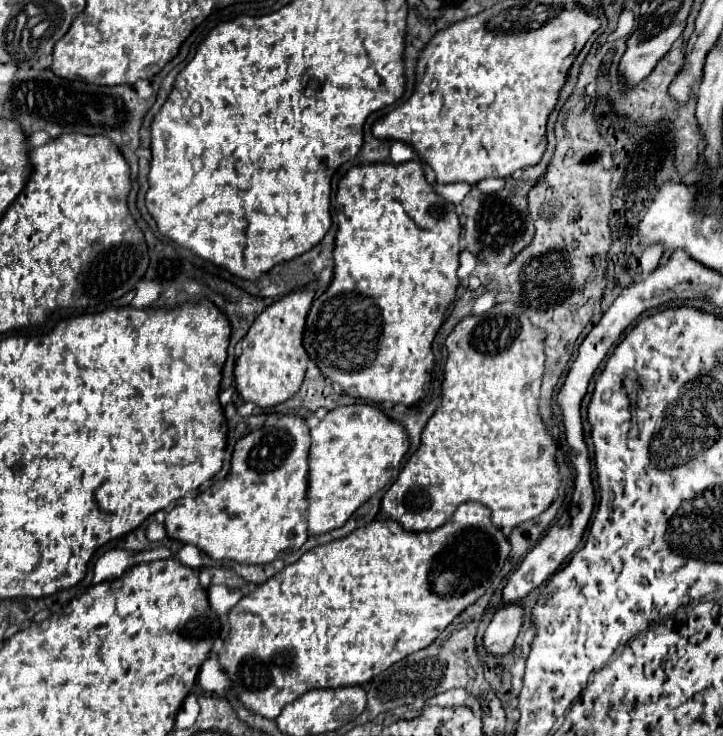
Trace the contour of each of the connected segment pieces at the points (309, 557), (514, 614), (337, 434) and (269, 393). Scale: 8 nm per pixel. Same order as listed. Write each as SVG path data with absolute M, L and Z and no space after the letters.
M464 502L444 526L440 526L432 532L406 532L400 526L400 522L396 522L396 520L374 520L368 526L358 528L356 532L352 532L346 538L340 538L340 540L334 540L324 546L316 546L316 548L308 550L306 554L302 554L302 558L298 562L286 566L282 572L272 576L268 582L260 584L254 592L242 596L242 600L232 608L232 612L228 616L230 618L230 634L228 634L228 642L226 642L226 652L220 654L218 660L224 668L224 672L230 676L232 688L236 690L236 696L240 698L240 702L248 710L252 710L264 718L276 718L286 704L294 702L296 698L300 698L304 692L308 692L312 688L338 688L338 686L366 684L376 674L384 672L386 668L400 662L402 658L430 646L458 614L462 614L468 606L472 606L490 588L492 580L498 576L500 568L504 566L508 554L510 554L508 538L502 534L502 530L498 526L492 524L490 510L480 502Z
M520 604L502 606L484 634L484 648L492 654L506 654L514 646L514 640L522 628L524 610Z
M370 404L338 406L312 428L308 500L310 536L340 528L346 520L392 478L400 474L402 458L410 448L406 428Z
M314 290L292 292L270 304L264 314L256 318L242 340L242 354L234 368L236 386L244 400L254 402L256 406L276 406L298 392L310 360L302 346L302 336L312 298Z

